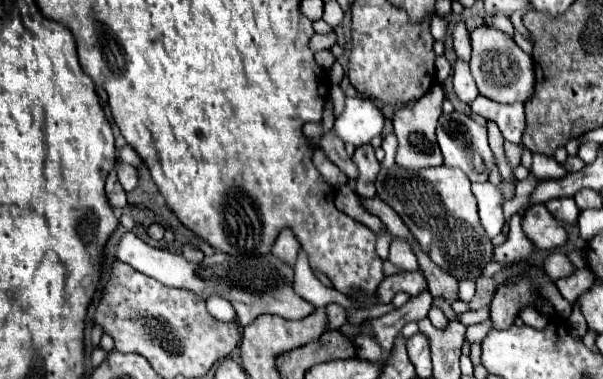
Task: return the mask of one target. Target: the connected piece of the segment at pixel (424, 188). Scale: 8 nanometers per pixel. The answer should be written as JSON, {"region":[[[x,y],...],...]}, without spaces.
{"region":[[[392,165],[390,169],[380,169],[376,181],[376,193],[378,197],[388,203],[400,217],[406,221],[406,227],[418,241],[420,249],[446,273],[450,273],[456,279],[476,279],[482,271],[482,267],[490,261],[492,253],[492,243],[488,235],[482,229],[480,217],[478,217],[478,207],[476,207],[476,197],[470,191],[470,179],[462,169],[452,169],[452,167],[428,167],[420,171],[408,171],[404,167]]]}

